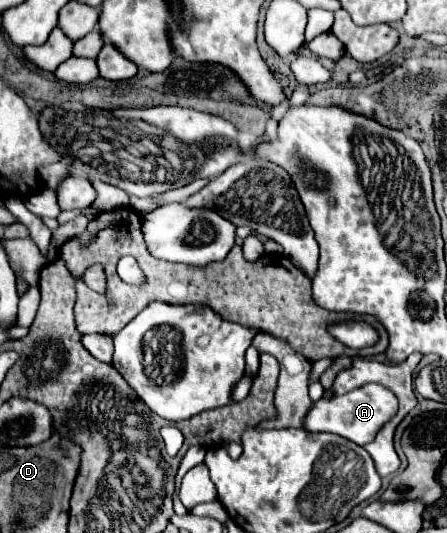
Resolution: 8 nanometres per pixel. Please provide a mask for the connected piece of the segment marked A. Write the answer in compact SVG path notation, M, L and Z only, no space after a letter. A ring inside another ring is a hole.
M368 383L360 389L354 389L346 395L336 395L336 397L322 397L320 401L316 401L308 415L304 417L304 429L308 431L330 431L336 435L344 435L346 439L354 441L356 445L366 445L370 441L374 441L376 433L382 429L382 425L386 425L386 421L390 421L398 411L398 399L396 395L392 395L390 389L386 389L384 385L378 383Z

